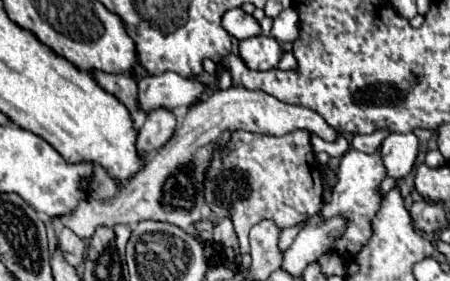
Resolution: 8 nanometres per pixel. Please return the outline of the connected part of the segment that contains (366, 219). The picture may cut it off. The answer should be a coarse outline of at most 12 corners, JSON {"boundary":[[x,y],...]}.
{"boundary":[[350,149],[320,221],[348,219],[330,251],[356,259],[372,235],[386,171]]}

